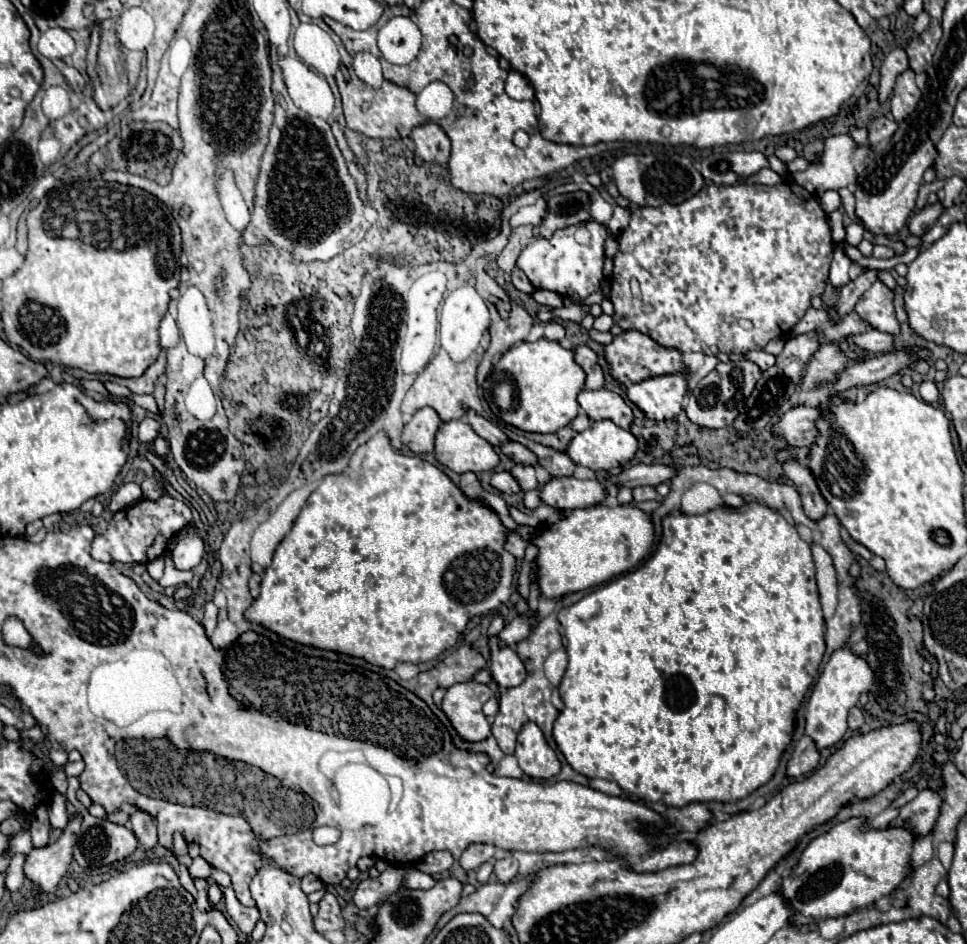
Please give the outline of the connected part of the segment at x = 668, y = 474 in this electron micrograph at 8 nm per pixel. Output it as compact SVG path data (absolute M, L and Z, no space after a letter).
M636 463L628 469L624 469L616 477L606 477L608 481L614 481L622 487L638 487L638 485L658 485L658 483L670 483L670 479L676 475L676 467L672 465L646 465L646 463Z

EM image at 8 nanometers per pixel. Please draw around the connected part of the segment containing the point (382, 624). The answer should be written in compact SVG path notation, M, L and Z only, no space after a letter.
M378 431L364 445L360 445L354 451L354 455L350 457L348 467L352 469L352 479L346 473L326 475L320 481L320 485L316 487L316 491L308 497L292 531L278 545L272 565L266 569L266 573L262 577L262 591L260 591L260 597L248 609L248 619L268 627L270 631L278 633L280 637L294 639L298 643L320 647L320 649L330 649L330 651L340 651L346 655L362 657L368 663L384 667L384 669L394 669L398 663L404 663L404 661L412 661L412 663L432 661L440 653L444 653L446 649L456 645L458 637L464 633L464 629L472 617L492 613L500 605L508 603L512 589L514 589L516 557L504 549L504 543L512 531L502 525L496 511L492 511L482 499L466 497L460 491L460 487L454 485L452 479L446 473L442 473L436 465L432 465L416 455L398 453L392 447L392 443L384 431Z

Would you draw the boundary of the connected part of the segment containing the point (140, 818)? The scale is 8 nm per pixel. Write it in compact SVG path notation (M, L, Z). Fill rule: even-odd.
M136 811L136 813L130 817L130 823L132 823L134 835L138 837L138 843L140 843L144 849L152 849L152 847L158 843L156 823L154 823L154 819L152 819L148 813Z

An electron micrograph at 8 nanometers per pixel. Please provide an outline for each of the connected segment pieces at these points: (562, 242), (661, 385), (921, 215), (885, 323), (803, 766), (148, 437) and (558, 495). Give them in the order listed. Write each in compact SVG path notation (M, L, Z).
M582 221L558 229L550 239L536 237L518 257L518 267L528 275L536 289L548 289L562 297L586 299L590 293L600 291L602 265L604 265L604 241L610 235L610 229L598 221Z
M666 373L648 377L628 387L628 397L654 421L674 421L682 411L688 375Z
M934 203L934 205L926 205L922 211L918 211L916 215L912 215L912 219L908 221L908 229L912 235L924 235L934 221L940 217L940 213L944 211L942 203Z
M882 281L872 283L872 287L856 303L854 311L872 329L890 335L900 335L900 323L896 321L894 313L894 291L888 289Z
M804 735L798 743L796 743L796 749L790 757L790 763L788 763L788 777L802 777L802 775L808 775L810 771L814 771L818 767L818 761L820 761L820 751L814 743L812 737Z
M146 417L146 419L140 423L140 433L138 433L140 443L154 441L154 439L158 437L158 431L160 431L160 421L158 421L156 417Z
M554 477L542 487L542 501L556 509L580 509L592 507L606 499L606 487L602 481L580 481L576 477Z

